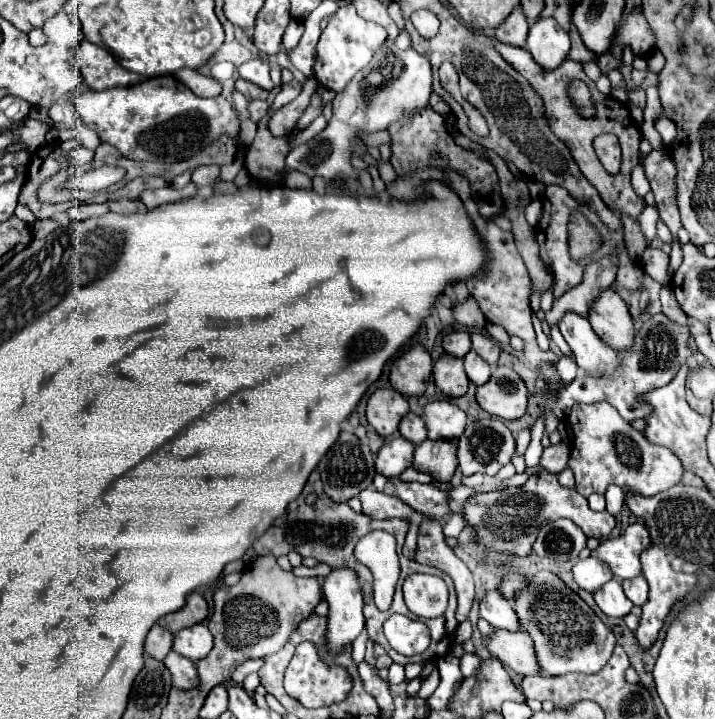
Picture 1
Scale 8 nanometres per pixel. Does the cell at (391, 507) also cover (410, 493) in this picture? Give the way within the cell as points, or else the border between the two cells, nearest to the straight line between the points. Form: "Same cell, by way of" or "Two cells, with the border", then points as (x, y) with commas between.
Two cells, with the border (398, 497), (408, 504), (409, 507), (421, 512), (421, 515), (424, 515), (425, 518)

